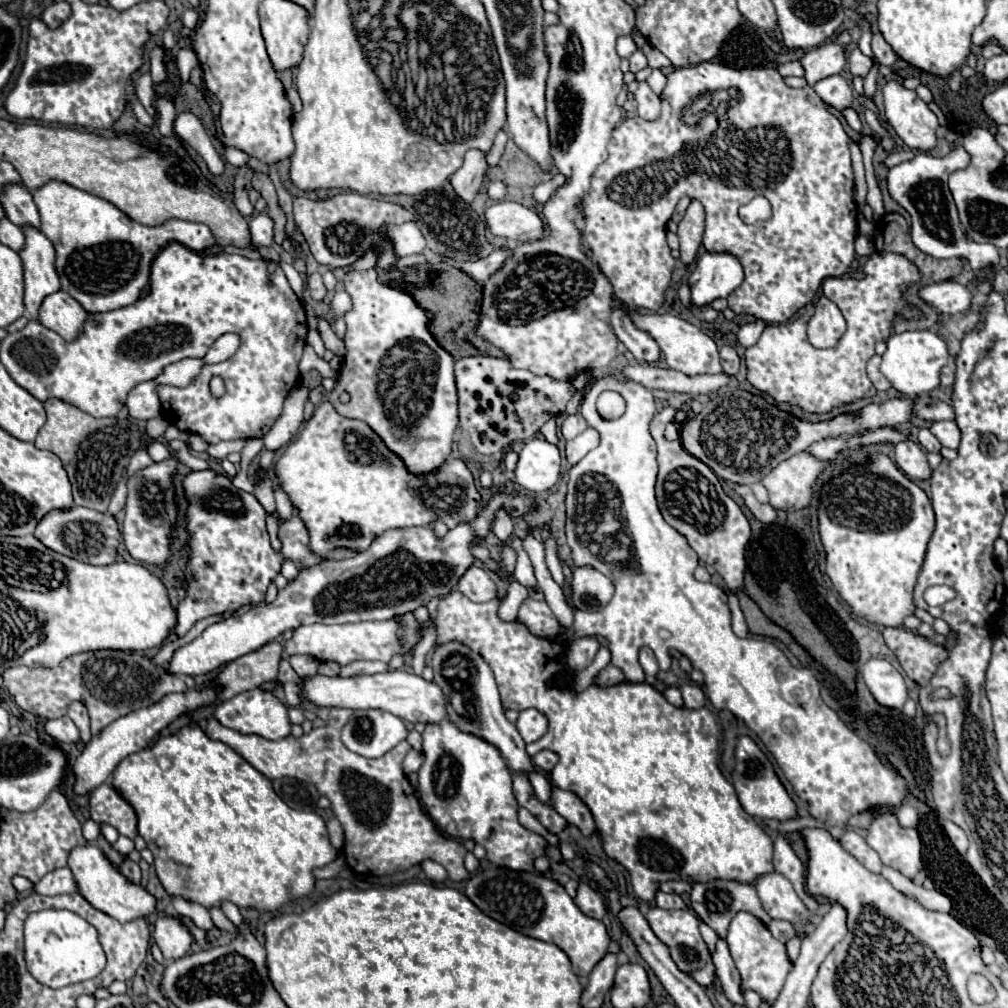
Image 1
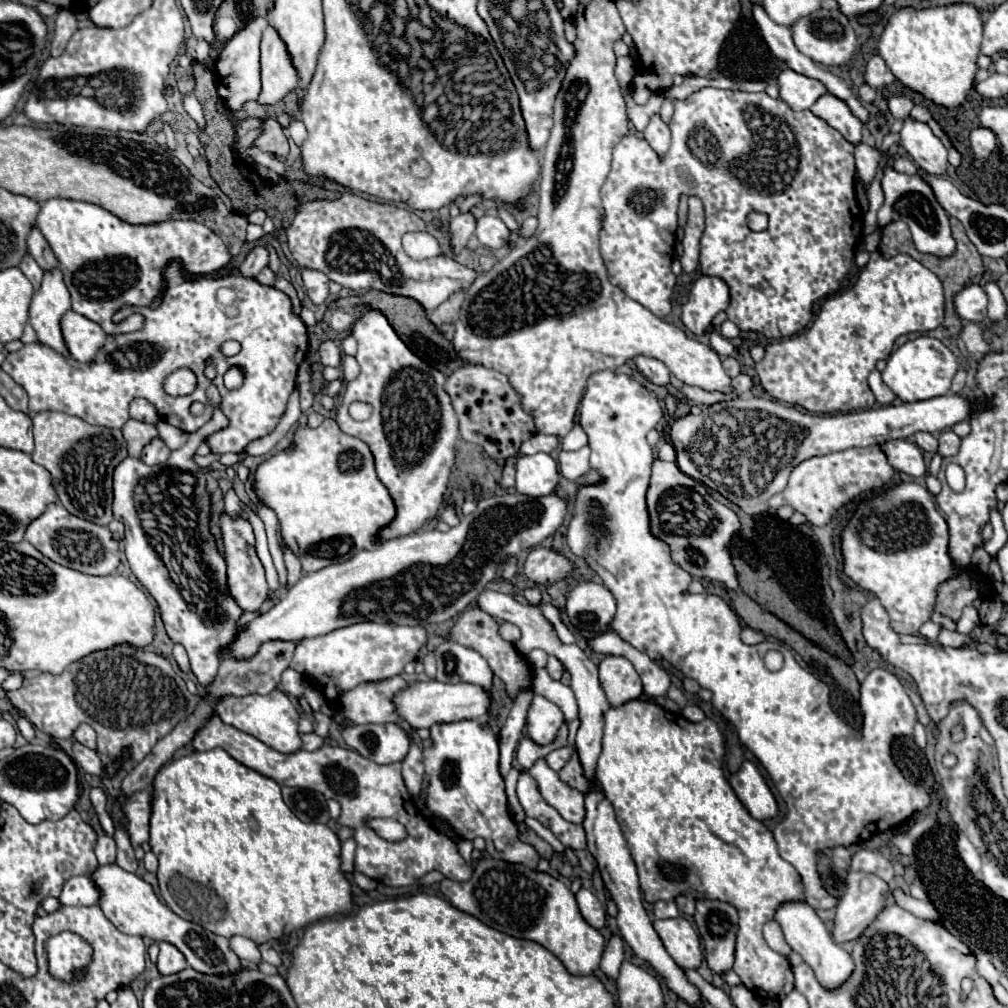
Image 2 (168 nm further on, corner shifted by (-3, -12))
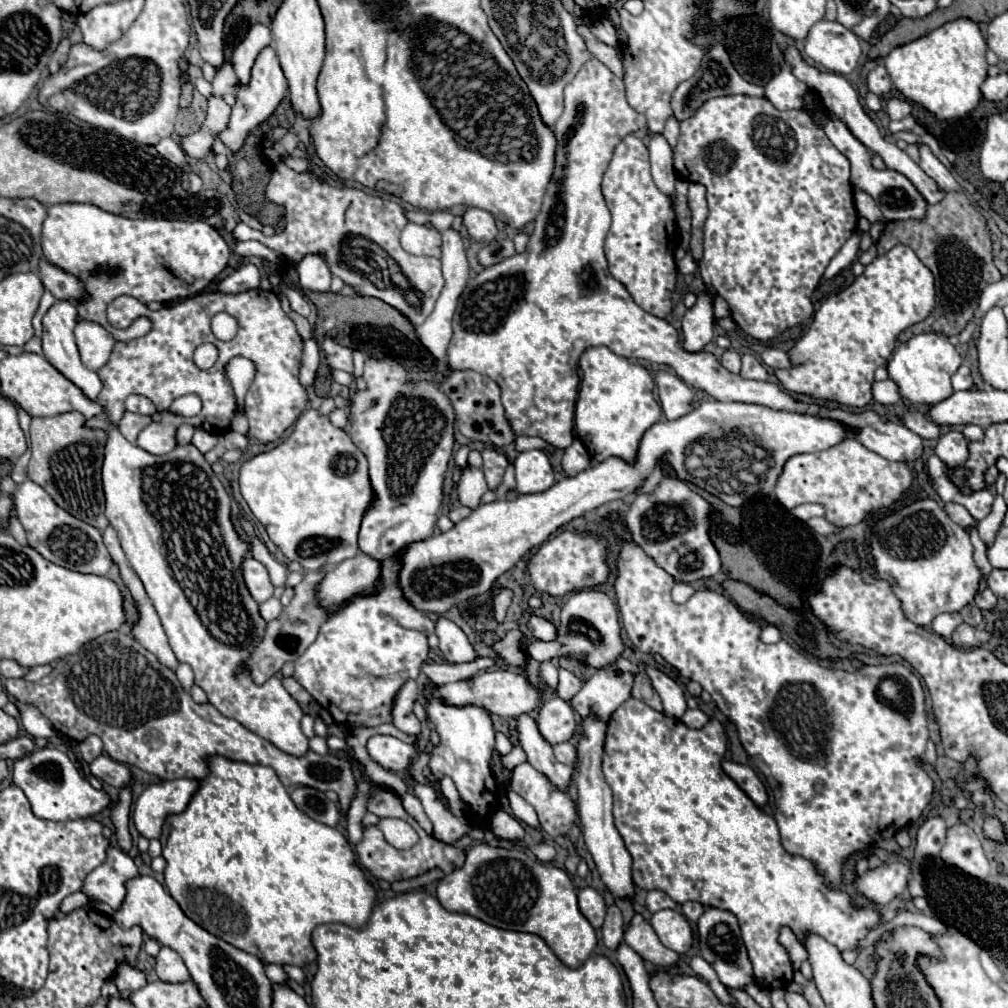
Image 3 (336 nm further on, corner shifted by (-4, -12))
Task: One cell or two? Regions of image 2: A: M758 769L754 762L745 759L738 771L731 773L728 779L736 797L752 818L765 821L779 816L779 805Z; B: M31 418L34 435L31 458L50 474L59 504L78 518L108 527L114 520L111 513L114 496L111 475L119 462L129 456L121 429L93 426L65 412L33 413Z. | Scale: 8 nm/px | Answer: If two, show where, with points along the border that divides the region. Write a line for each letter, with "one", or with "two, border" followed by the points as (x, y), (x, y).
A: one
B: one

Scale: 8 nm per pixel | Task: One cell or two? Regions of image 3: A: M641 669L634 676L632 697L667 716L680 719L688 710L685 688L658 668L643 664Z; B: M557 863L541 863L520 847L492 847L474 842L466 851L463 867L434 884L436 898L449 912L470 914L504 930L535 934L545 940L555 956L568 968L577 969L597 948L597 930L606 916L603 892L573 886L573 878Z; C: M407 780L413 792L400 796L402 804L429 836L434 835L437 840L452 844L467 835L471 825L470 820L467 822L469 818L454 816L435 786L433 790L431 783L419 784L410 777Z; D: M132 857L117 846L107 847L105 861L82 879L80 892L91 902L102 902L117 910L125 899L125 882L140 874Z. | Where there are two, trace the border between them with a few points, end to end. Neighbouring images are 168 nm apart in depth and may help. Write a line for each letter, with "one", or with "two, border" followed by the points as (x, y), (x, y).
A: two, border (641, 670), (648, 677), (654, 691), (659, 696), (662, 710)
B: two, border (577, 887), (578, 909), (596, 930)
C: two, border (411, 793), (420, 802), (424, 814), (432, 825), (434, 834)
D: one

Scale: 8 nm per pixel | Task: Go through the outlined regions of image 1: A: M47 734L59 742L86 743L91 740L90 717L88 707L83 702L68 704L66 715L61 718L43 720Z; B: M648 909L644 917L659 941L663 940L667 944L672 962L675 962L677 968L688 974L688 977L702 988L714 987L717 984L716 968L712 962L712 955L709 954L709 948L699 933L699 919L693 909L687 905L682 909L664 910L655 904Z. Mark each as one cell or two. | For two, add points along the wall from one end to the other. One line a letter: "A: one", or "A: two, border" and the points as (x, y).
A: two, border (66, 714), (79, 731), (80, 739)
B: one

